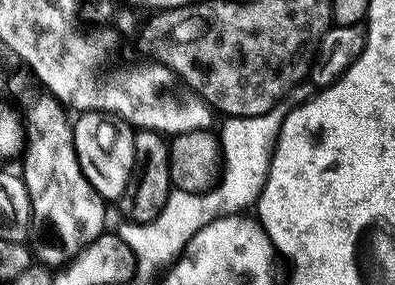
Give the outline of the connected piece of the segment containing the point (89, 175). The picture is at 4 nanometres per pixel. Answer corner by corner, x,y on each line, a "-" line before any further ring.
101,110
81,111
73,119
72,125
74,151
88,184
92,184
92,188
96,188
96,192
104,200
121,198
130,183
130,177
134,174
135,131
121,118
103,113

